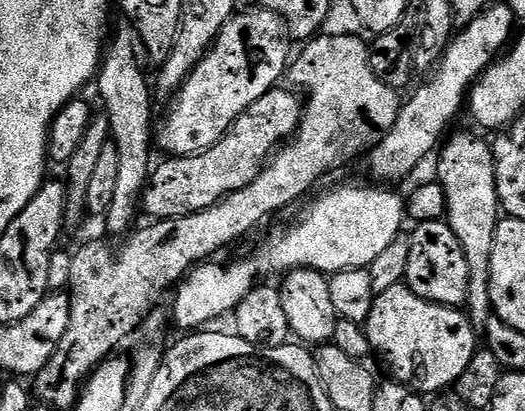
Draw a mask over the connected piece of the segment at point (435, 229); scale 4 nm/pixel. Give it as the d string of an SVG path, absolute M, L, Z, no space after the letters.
M447 220L422 221L415 226L412 233L412 246L408 249L408 266L404 273L408 288L422 299L432 301L435 305L460 307L467 302L470 275L466 267L466 255L458 235L450 228Z

